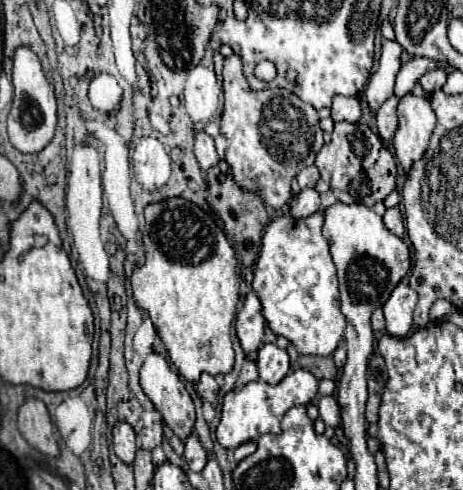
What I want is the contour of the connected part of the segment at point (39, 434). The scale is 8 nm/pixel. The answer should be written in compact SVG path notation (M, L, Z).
M27 397L17 413L17 427L21 435L33 445L37 451L47 455L57 455L59 447L53 437L53 423L49 411L43 401L35 397Z

